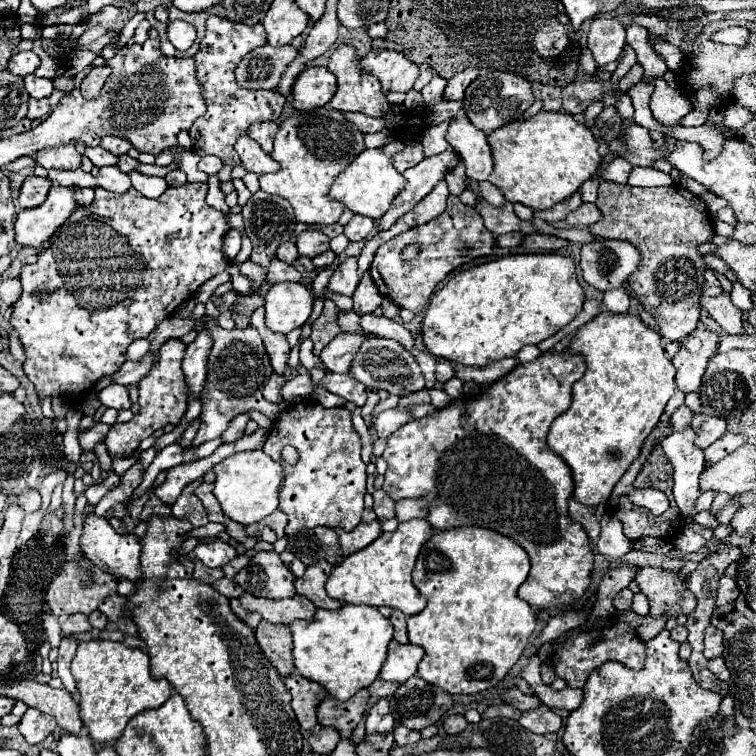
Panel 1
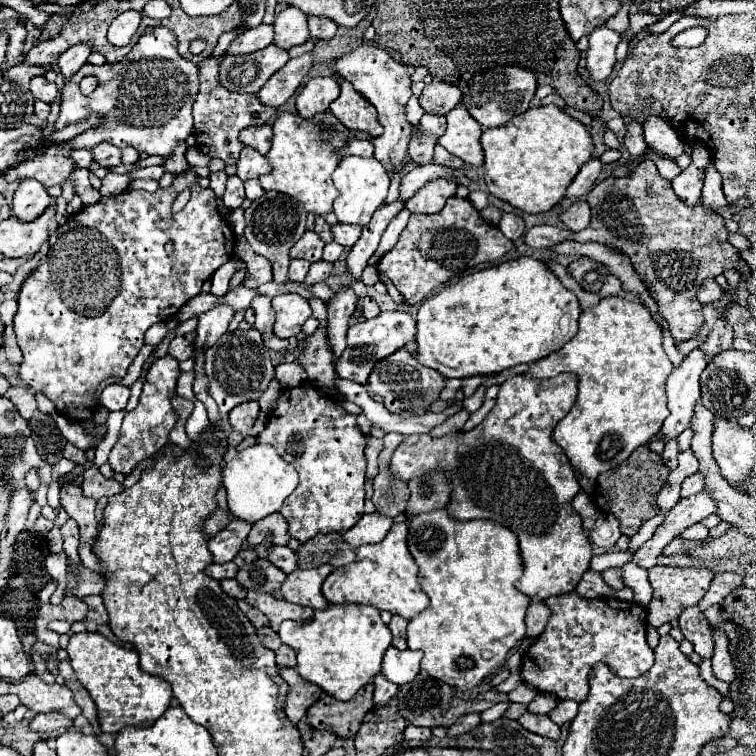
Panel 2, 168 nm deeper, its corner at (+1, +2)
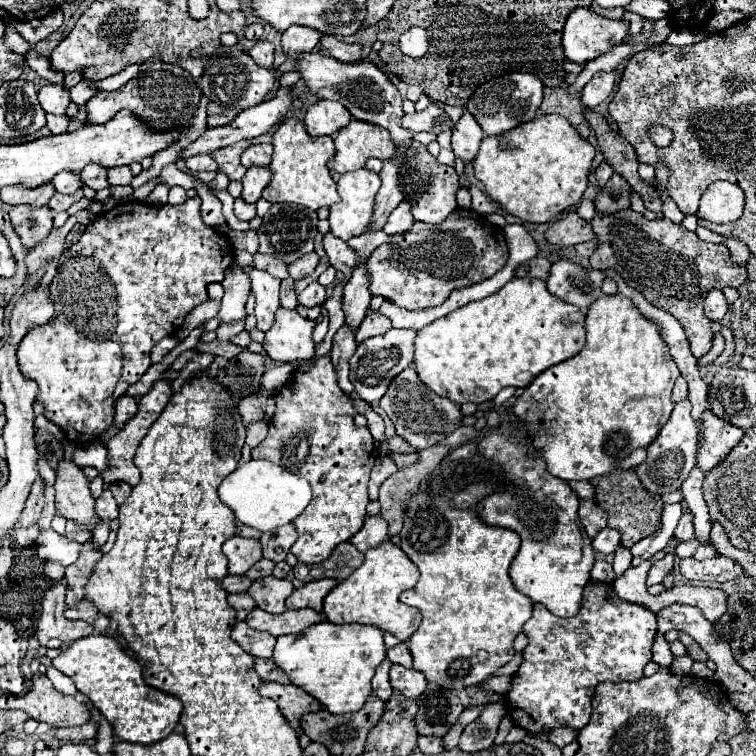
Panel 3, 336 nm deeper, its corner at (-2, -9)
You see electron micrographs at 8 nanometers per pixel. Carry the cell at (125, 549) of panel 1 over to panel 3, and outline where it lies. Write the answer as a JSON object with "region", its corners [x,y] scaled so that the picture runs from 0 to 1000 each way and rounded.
{"region":[[[83,608],[83,614],[75,619],[73,672],[81,683],[115,701],[126,701],[126,696],[136,690],[126,677],[126,659],[110,622],[89,608]]]}

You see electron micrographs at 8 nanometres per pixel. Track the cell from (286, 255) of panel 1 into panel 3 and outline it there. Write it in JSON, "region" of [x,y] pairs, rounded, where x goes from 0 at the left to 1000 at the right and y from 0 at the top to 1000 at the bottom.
{"region":[[[419,370],[411,373],[403,384],[398,384],[398,386],[393,389],[393,399],[401,402],[401,405],[419,405],[419,402],[430,399],[430,394],[433,394],[430,381],[427,381]]]}

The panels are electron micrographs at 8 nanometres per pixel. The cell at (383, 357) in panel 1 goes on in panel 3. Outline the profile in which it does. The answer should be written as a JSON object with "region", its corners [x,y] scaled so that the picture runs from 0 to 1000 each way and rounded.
{"region":[[[538,484],[530,495],[525,495],[517,503],[515,516],[504,526],[501,537],[512,545],[512,550],[522,561],[525,577],[538,582],[552,595],[560,595],[560,593],[567,593],[567,590],[578,587],[586,577],[597,574],[607,563],[607,556],[610,556],[607,537],[602,532],[597,532],[591,524],[581,524],[581,521],[570,519],[554,503],[554,495],[549,492],[546,484]]]}

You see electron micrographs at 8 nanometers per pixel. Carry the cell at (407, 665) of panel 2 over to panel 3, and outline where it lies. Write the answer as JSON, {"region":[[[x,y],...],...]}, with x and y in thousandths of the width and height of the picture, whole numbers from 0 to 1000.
{"region":[[[520,878],[517,881],[517,907],[533,915],[538,923],[554,923],[565,907],[565,899],[560,889]]]}

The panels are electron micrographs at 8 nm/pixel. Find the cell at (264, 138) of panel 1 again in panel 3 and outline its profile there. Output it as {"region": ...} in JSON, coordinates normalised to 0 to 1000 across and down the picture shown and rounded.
{"region":[[[356,188],[337,190],[337,193],[329,193],[329,196],[321,201],[319,217],[321,217],[324,222],[332,222],[332,220],[356,220],[358,204],[361,204],[361,190],[356,190]]]}

